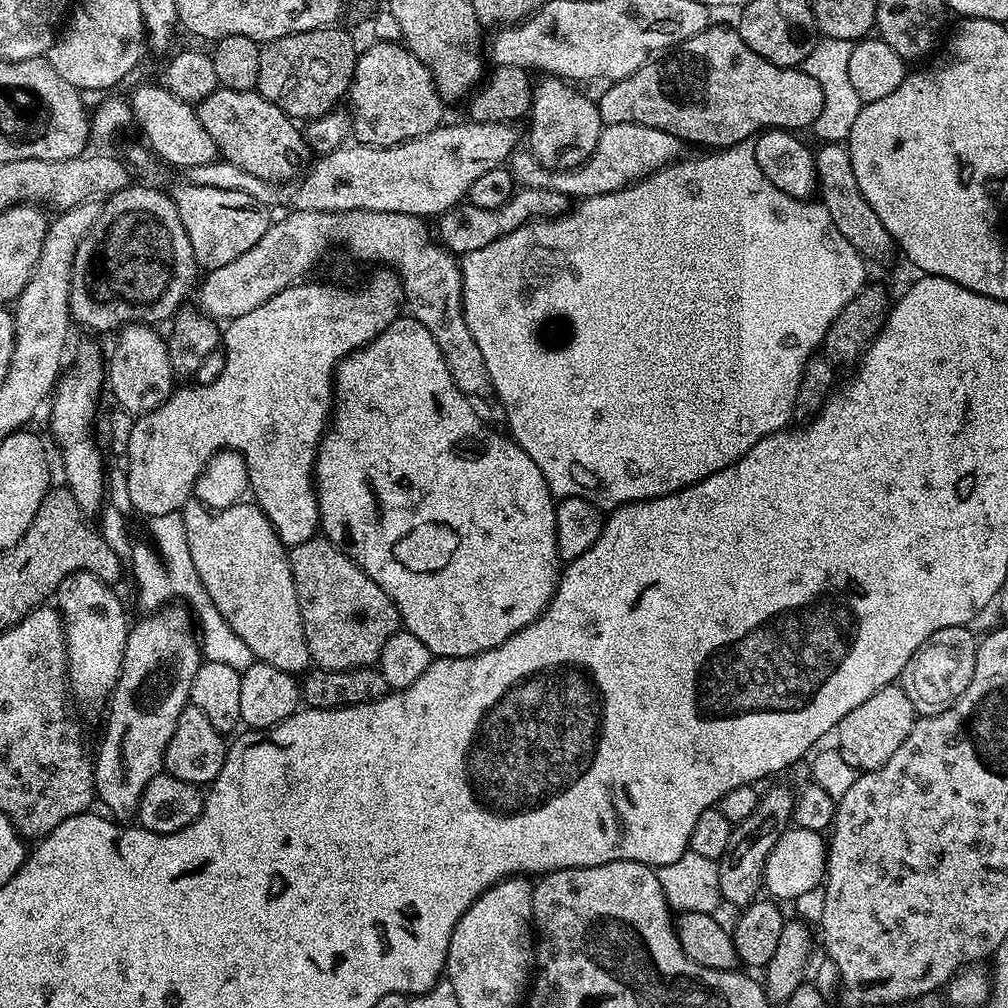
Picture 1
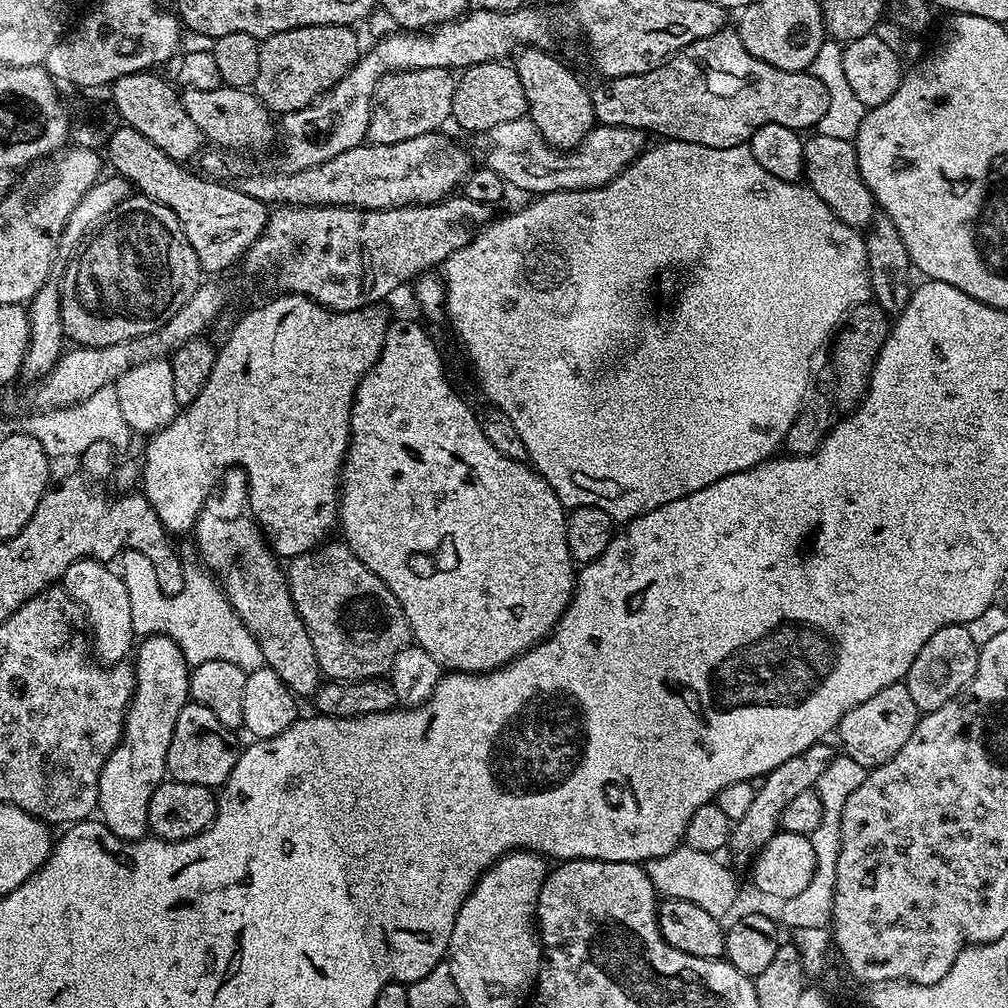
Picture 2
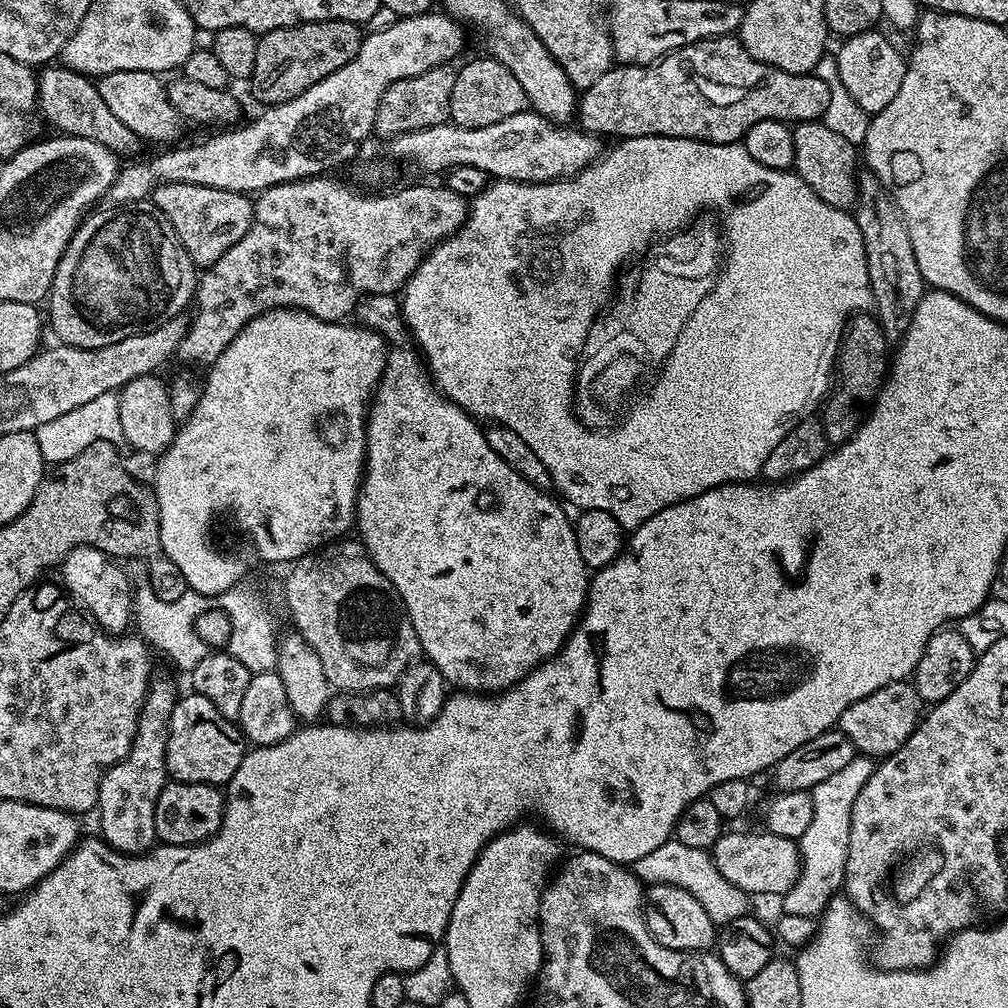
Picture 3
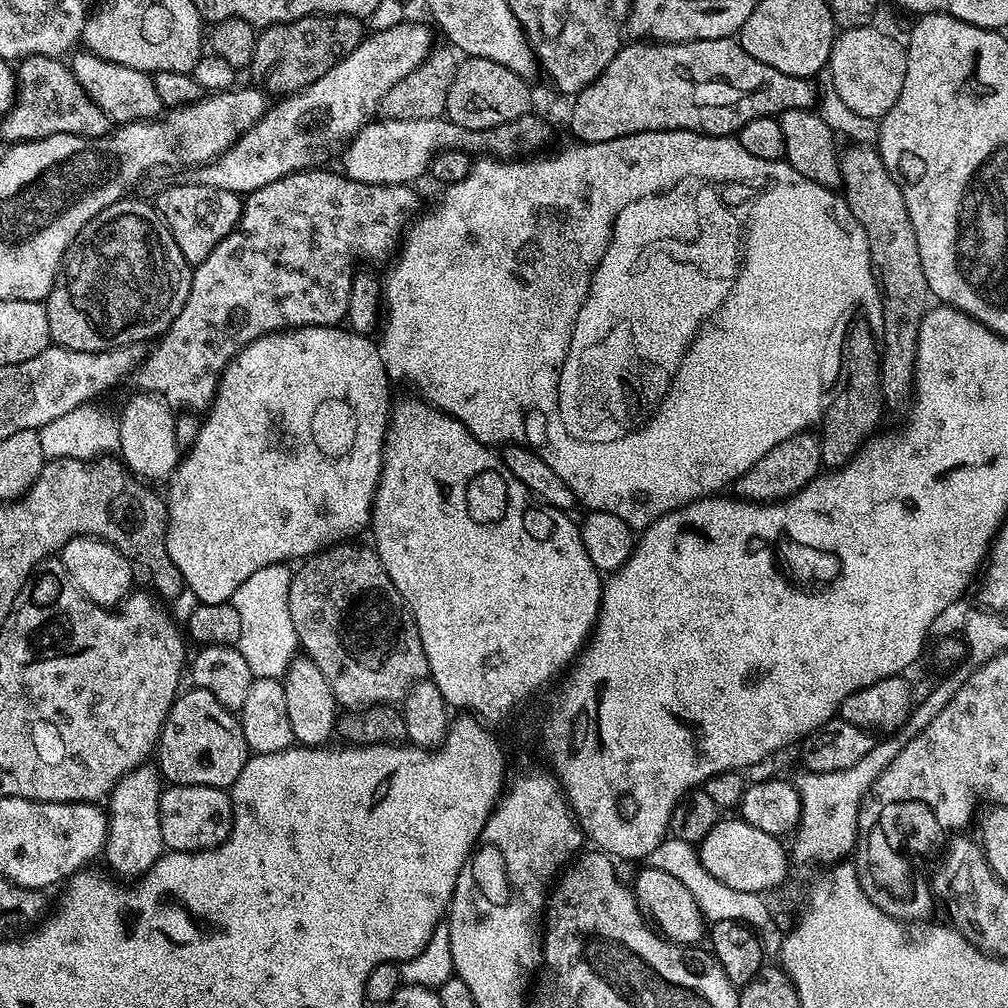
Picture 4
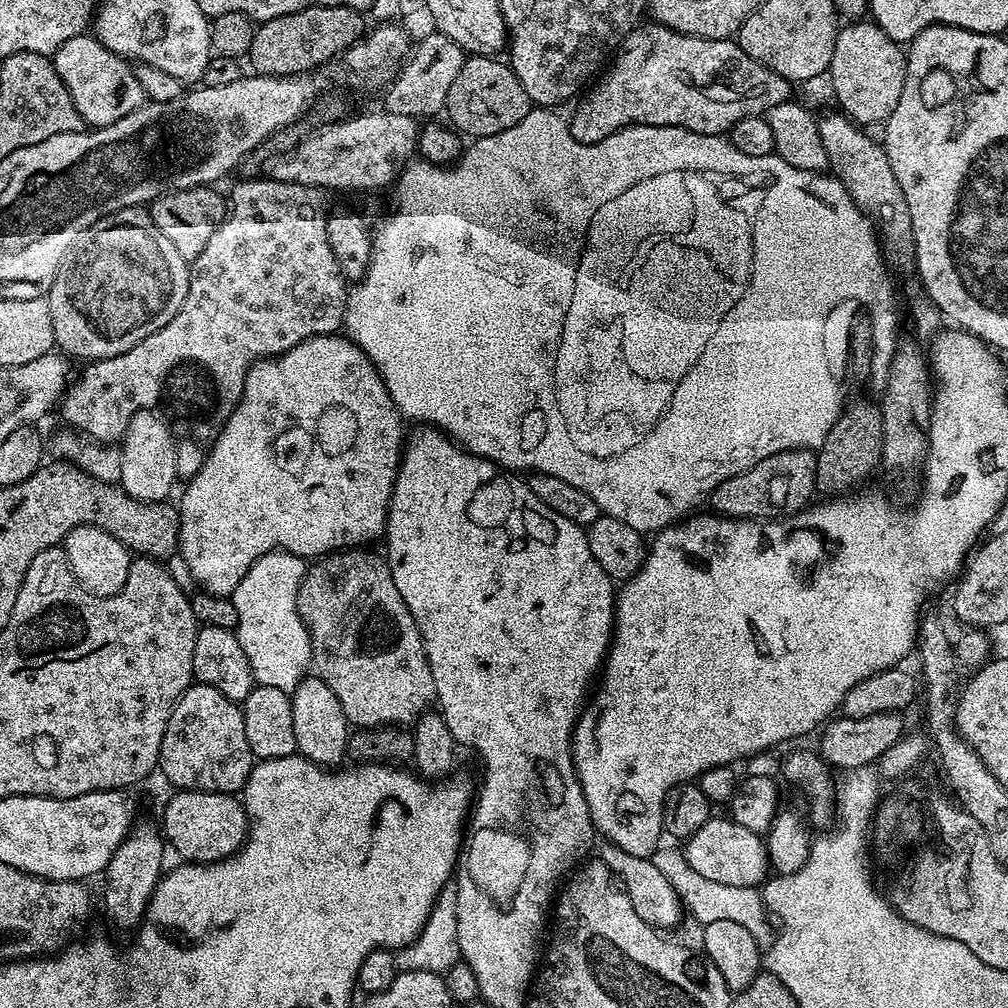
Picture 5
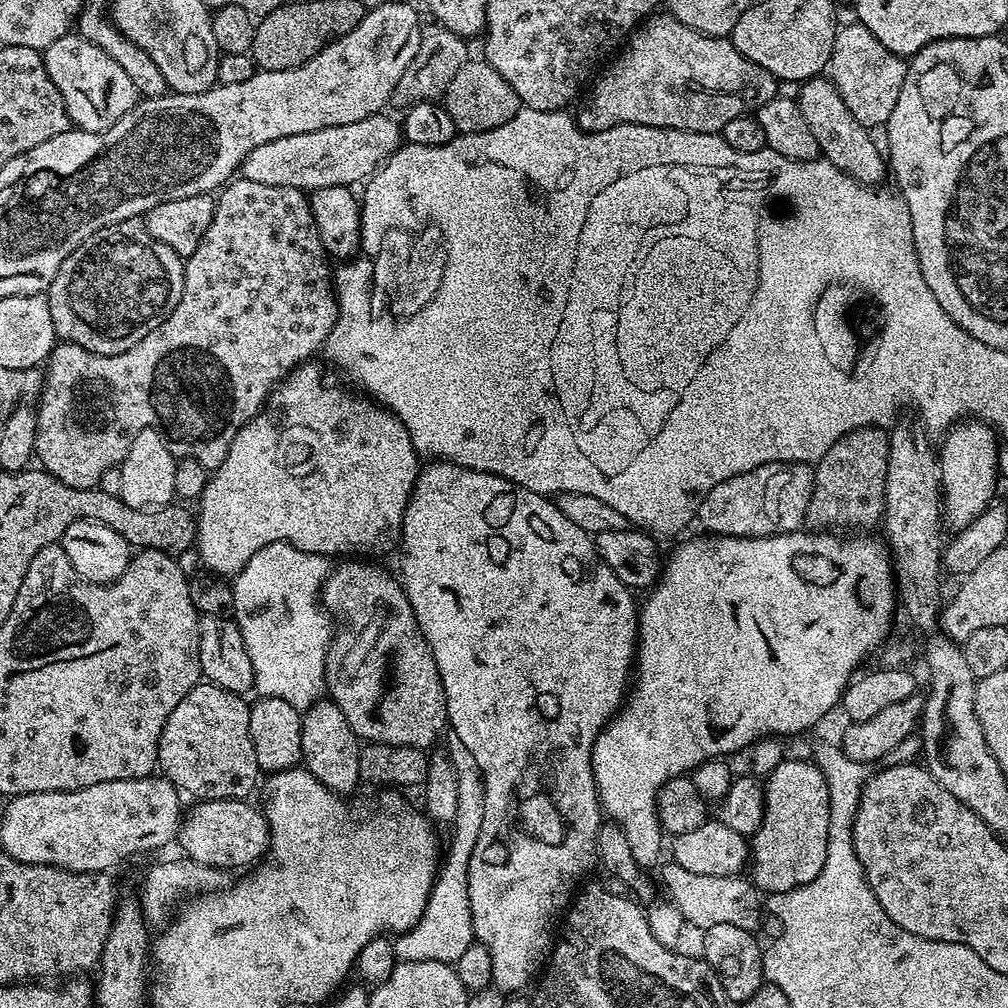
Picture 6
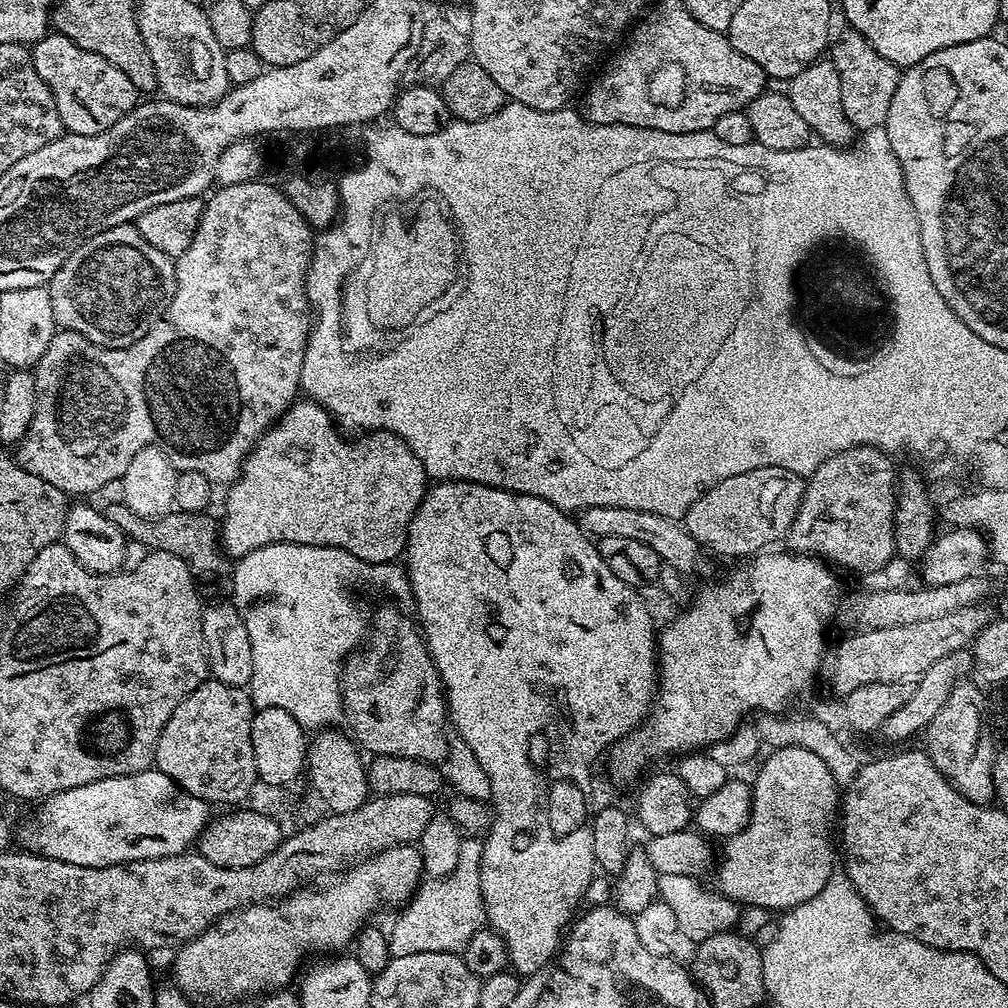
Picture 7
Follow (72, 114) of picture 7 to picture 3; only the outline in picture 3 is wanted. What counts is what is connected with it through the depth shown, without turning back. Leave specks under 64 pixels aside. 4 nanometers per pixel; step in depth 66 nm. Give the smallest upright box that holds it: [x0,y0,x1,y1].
[98,70,182,141]

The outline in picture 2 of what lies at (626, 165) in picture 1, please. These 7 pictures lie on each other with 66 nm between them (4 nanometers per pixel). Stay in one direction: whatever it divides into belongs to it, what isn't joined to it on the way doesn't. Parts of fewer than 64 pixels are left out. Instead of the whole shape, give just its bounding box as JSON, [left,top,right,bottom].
[483,118,646,194]

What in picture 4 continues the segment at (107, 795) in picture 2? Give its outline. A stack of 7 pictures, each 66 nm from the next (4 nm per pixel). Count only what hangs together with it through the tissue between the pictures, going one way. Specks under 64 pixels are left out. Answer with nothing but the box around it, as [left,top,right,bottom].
[103,763,164,882]

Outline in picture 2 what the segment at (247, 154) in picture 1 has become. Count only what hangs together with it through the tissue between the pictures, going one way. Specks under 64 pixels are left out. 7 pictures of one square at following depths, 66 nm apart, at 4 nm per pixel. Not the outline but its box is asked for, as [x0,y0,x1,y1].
[180,87,278,152]

